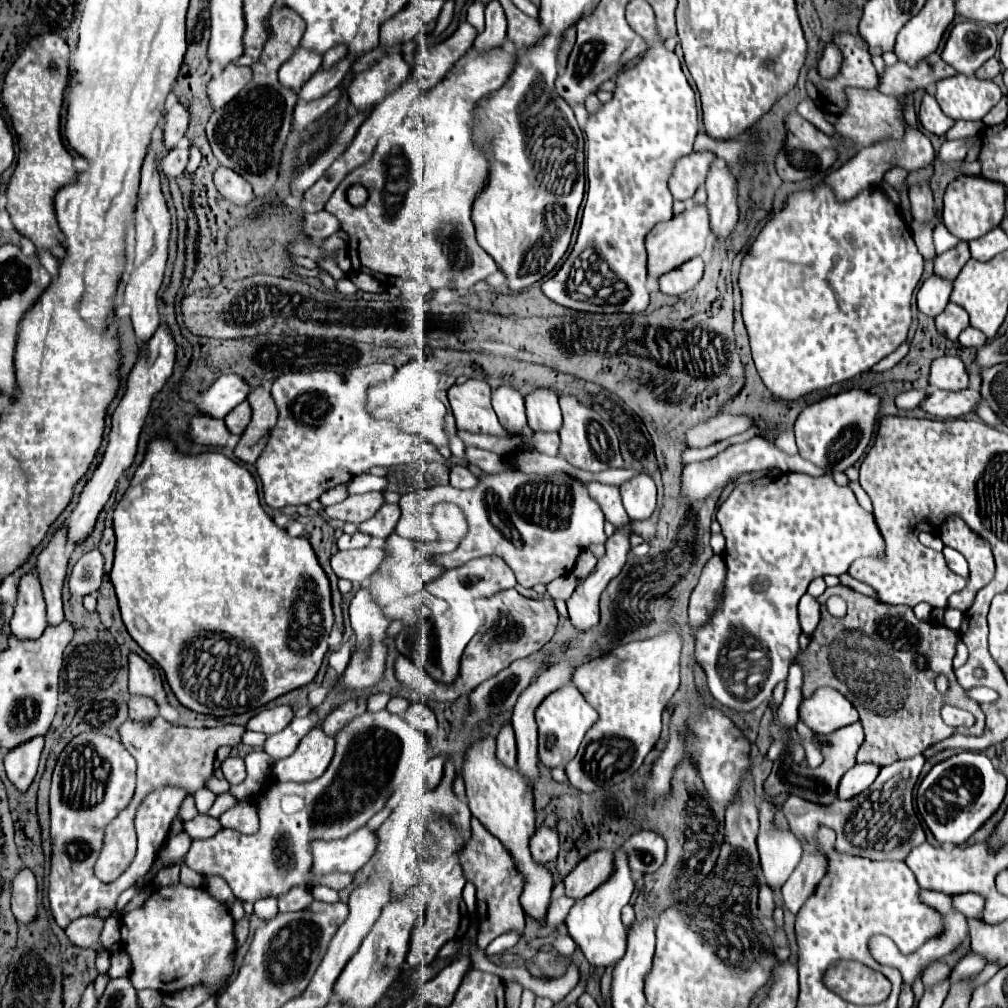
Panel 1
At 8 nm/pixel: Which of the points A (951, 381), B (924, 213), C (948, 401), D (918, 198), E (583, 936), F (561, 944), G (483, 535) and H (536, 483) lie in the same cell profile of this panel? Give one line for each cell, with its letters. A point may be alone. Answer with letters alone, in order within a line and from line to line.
A
B D
C
E
F
G H

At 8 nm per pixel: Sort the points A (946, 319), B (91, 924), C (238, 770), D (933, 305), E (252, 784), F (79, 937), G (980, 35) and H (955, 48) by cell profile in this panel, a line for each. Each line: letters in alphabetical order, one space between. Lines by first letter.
A
B F
C
D
E
G H

